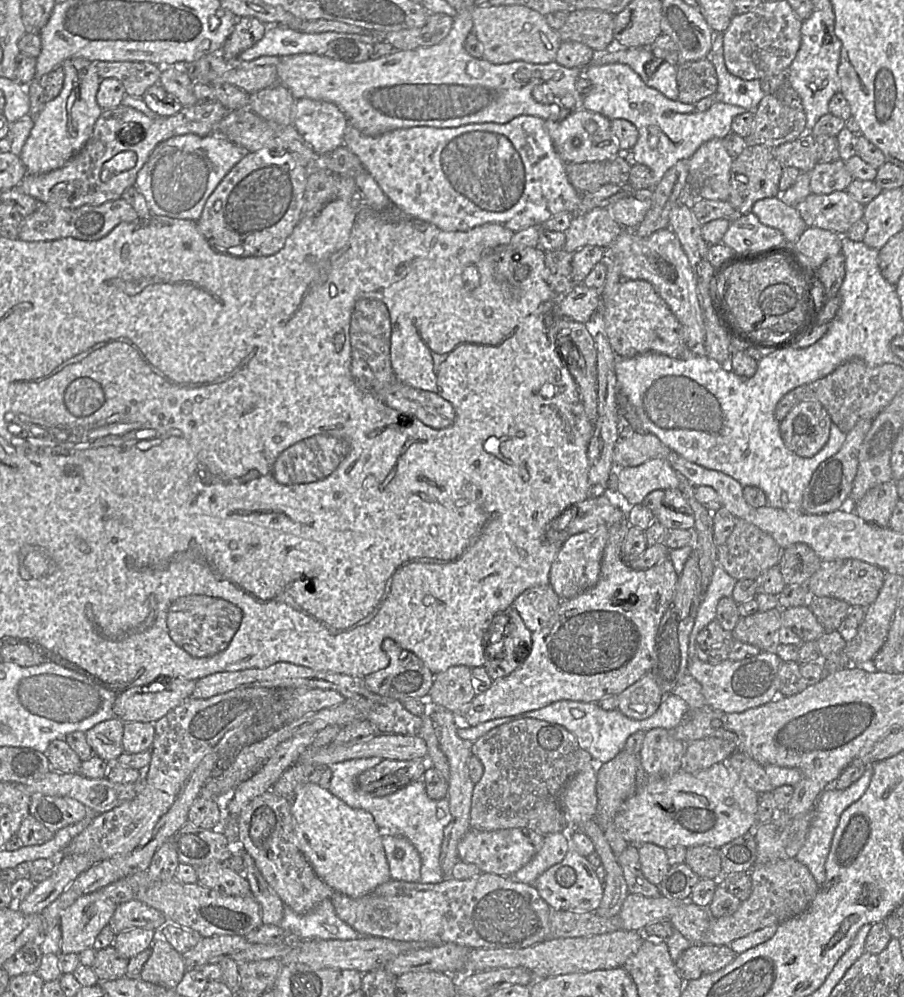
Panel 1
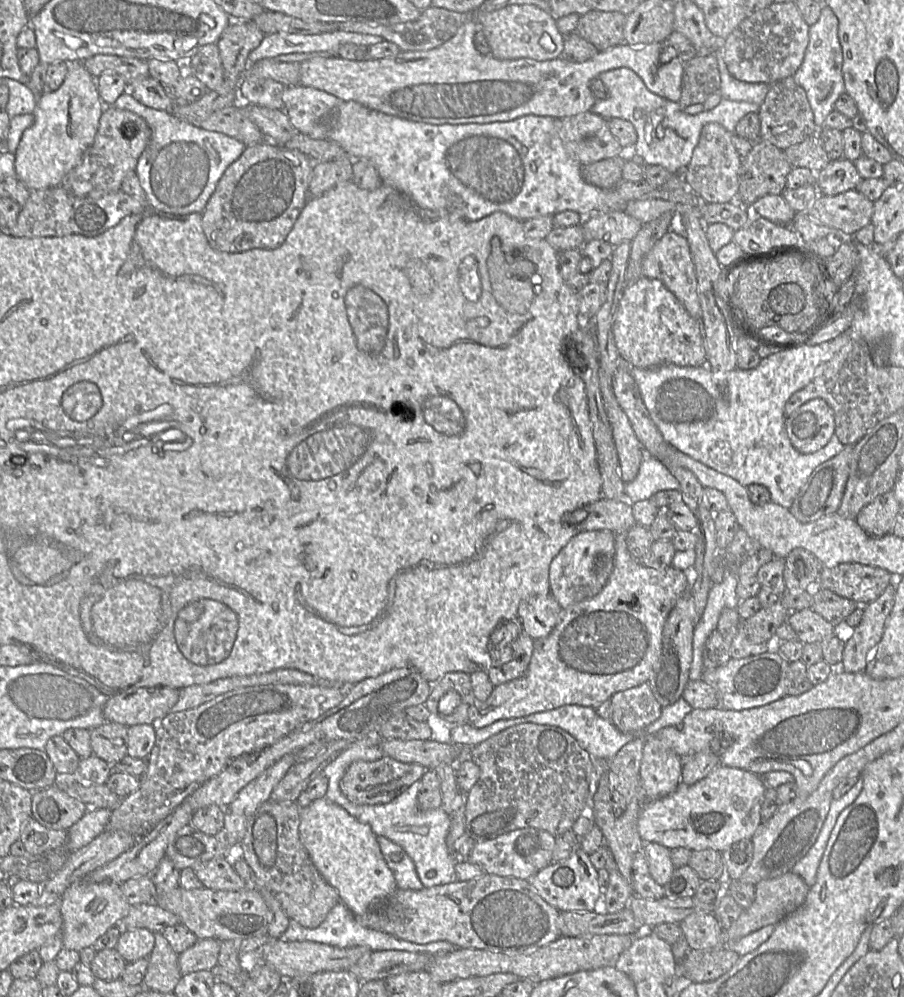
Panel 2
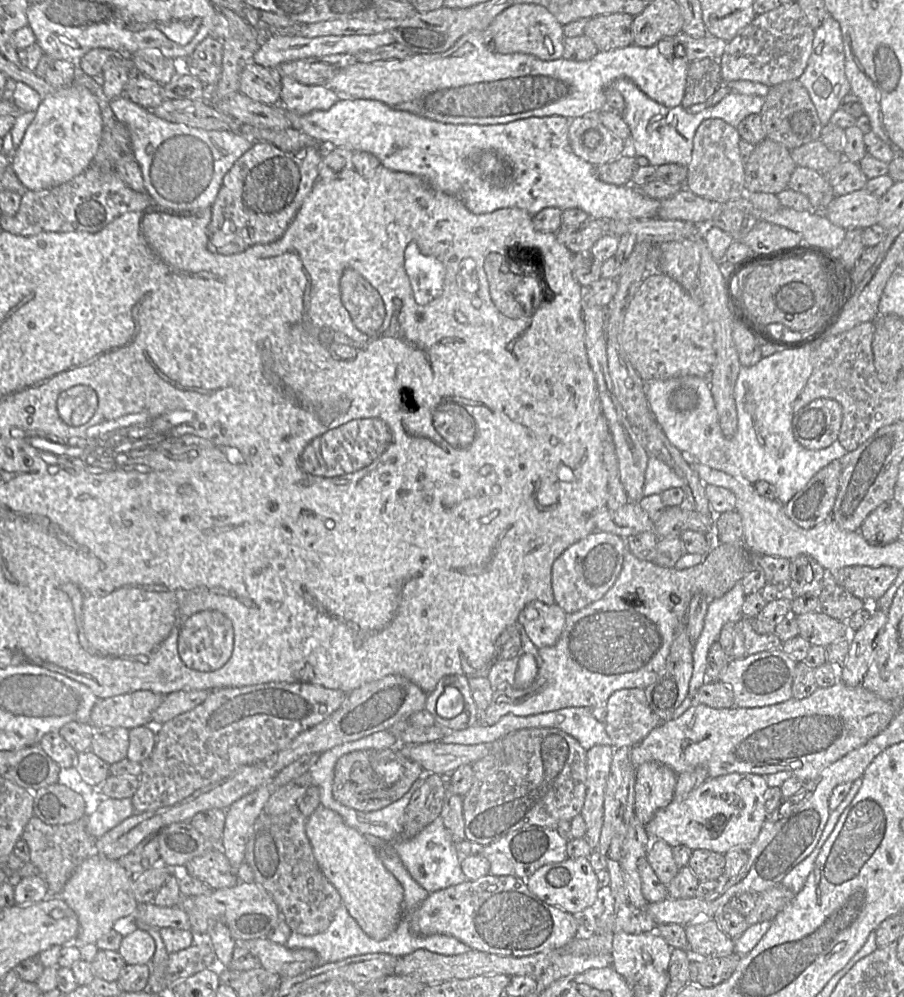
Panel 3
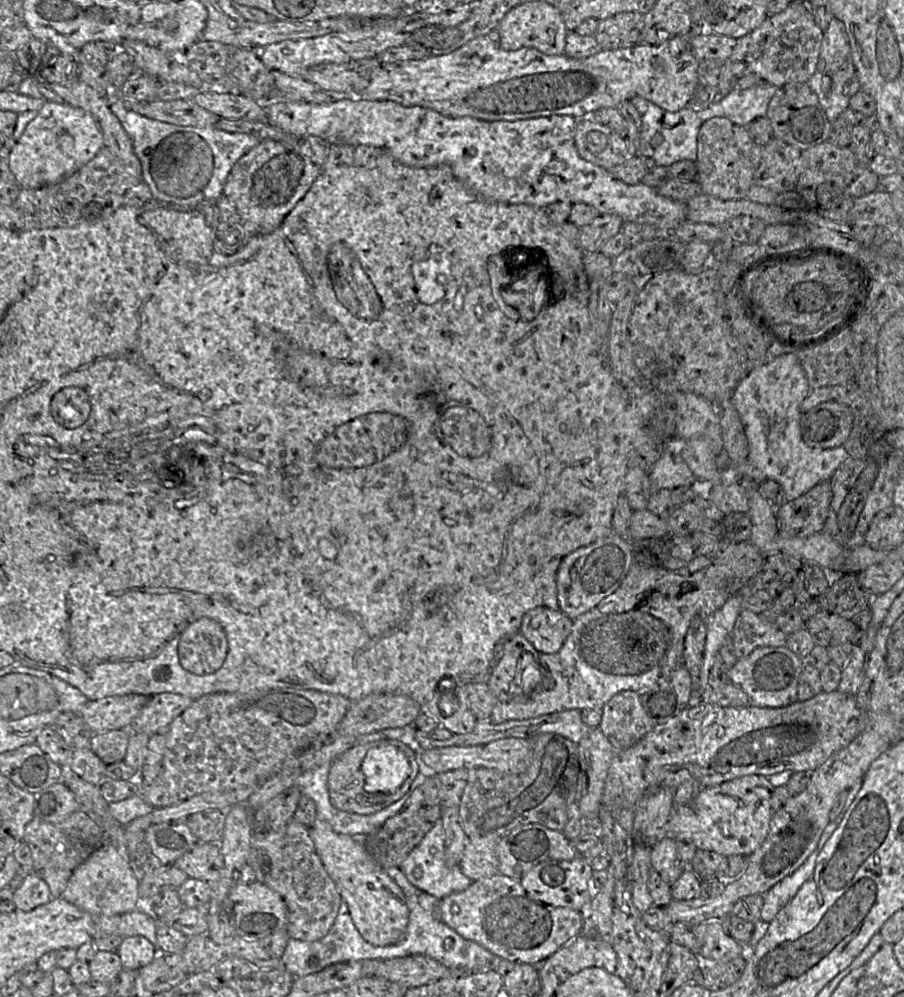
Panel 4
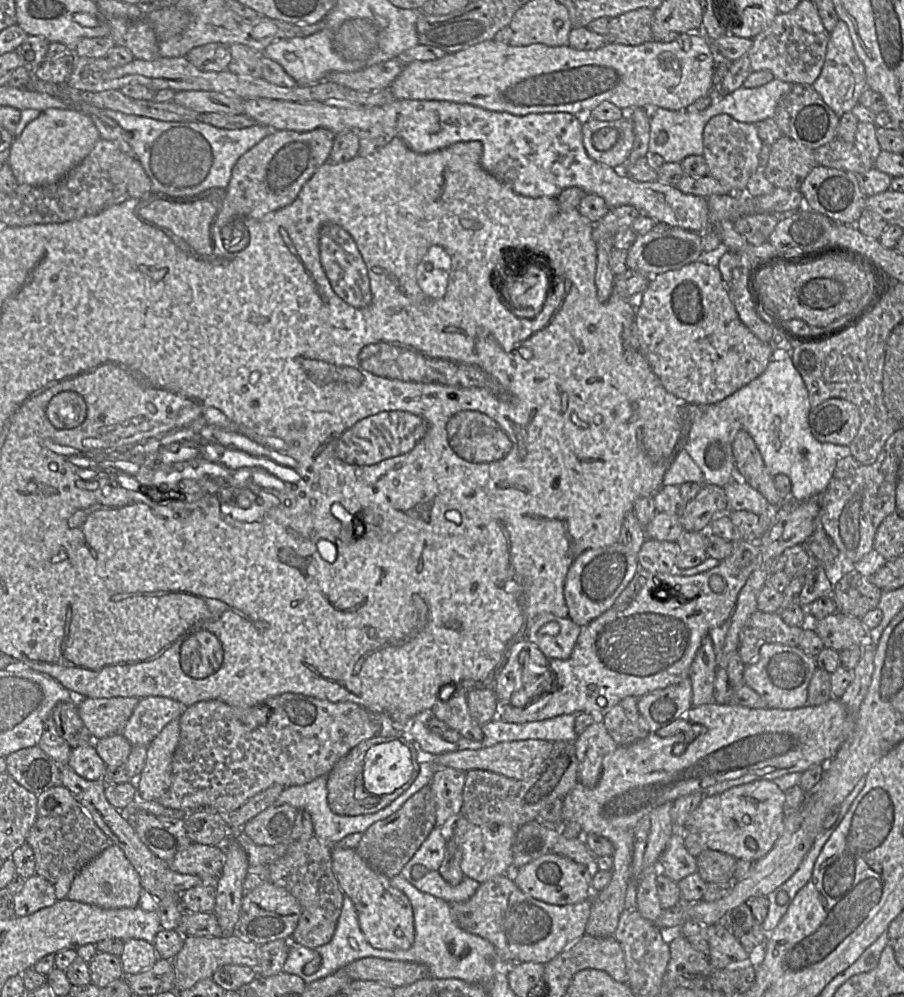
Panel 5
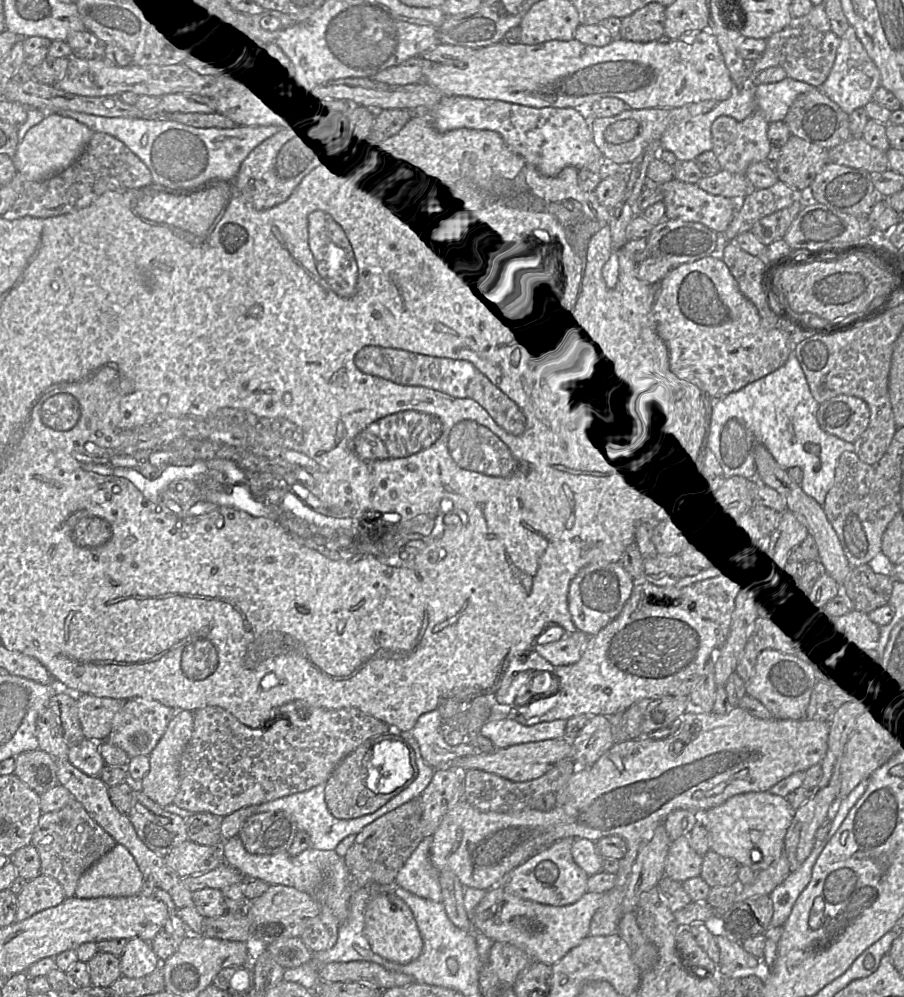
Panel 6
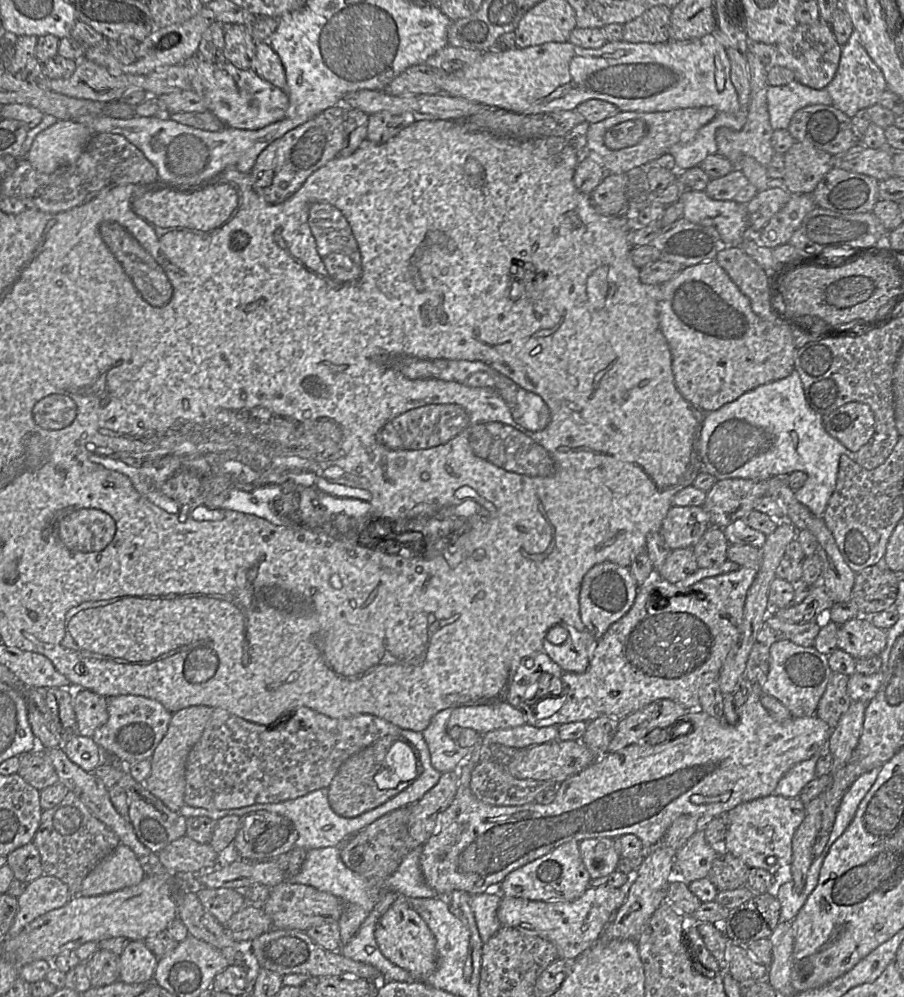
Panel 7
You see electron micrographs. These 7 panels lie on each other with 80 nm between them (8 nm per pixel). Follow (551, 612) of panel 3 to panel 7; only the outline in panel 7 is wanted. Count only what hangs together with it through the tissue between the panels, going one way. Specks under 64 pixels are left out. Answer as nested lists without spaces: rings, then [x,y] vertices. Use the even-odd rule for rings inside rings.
[[[567,630],[559,643],[545,640],[543,650],[564,672],[580,674],[588,669],[596,642],[587,630]]]

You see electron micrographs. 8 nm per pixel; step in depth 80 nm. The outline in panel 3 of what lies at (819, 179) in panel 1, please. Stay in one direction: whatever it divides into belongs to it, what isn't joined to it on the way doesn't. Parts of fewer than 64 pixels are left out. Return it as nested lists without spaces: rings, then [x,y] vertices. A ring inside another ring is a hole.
[[[845,159],[824,175],[831,185],[835,197],[862,190],[868,181],[858,163]]]

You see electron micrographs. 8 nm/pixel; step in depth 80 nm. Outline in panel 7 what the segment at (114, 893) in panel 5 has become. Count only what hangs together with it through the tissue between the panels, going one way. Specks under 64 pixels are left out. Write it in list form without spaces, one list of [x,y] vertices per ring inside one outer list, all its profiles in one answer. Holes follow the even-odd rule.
[[[120,843],[85,877],[79,895],[97,896],[139,884],[145,873],[135,853]]]

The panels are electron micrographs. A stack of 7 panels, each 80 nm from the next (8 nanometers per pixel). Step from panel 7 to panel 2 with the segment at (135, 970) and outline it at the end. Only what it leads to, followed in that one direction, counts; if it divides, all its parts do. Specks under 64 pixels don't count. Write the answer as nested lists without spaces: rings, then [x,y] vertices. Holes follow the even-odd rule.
[[[146,928],[123,930],[116,950],[127,963],[149,957],[155,945],[154,932]]]

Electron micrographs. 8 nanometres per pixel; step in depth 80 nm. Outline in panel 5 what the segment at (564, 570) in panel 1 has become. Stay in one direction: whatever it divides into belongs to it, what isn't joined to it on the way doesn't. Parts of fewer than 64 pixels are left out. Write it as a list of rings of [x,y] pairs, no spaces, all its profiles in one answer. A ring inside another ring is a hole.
[[[620,542],[587,549],[569,567],[564,582],[564,597],[573,622],[585,626],[612,607],[634,578],[640,566],[637,554]]]

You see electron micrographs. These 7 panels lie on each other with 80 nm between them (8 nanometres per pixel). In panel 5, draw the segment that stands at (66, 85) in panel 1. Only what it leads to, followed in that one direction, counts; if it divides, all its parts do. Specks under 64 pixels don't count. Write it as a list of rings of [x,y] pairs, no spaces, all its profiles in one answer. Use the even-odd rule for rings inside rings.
[[[49,108],[15,138],[8,164],[18,184],[45,185],[58,181],[78,165],[93,149],[100,134],[92,118],[75,109]]]

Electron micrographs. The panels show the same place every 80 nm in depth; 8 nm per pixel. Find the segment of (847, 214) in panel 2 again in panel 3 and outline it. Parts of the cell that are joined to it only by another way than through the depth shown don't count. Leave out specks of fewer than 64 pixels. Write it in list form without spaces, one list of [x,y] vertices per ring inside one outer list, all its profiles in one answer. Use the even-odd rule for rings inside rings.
[[[865,189],[835,197],[823,214],[836,226],[846,231],[877,224],[879,199]]]

